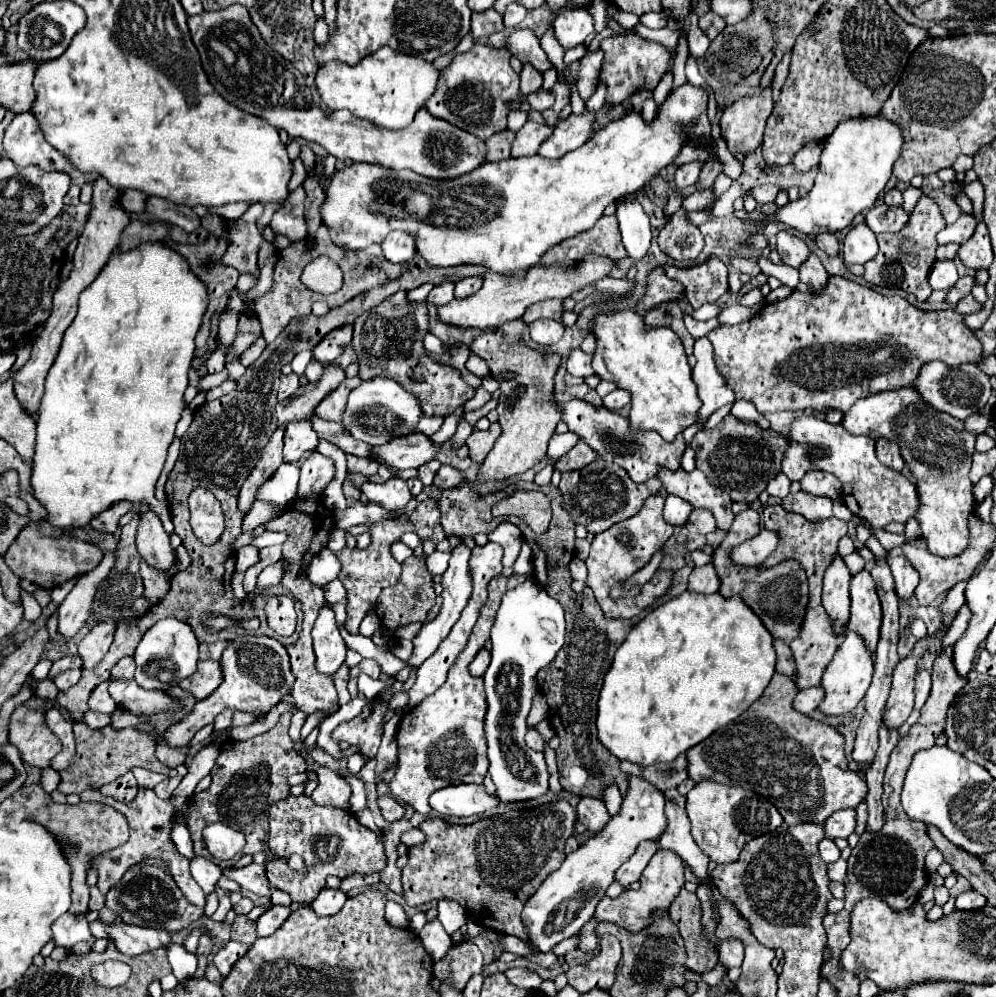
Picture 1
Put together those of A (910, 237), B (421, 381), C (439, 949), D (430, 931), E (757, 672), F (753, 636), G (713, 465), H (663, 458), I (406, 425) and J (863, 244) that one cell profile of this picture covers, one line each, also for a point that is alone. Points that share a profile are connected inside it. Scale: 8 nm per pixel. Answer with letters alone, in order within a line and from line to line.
A
B
C D
E F
G
H
I
J

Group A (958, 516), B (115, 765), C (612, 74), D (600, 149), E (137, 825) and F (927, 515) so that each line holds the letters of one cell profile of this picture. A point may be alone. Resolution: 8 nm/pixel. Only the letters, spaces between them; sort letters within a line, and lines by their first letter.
A F
B
C
D
E

